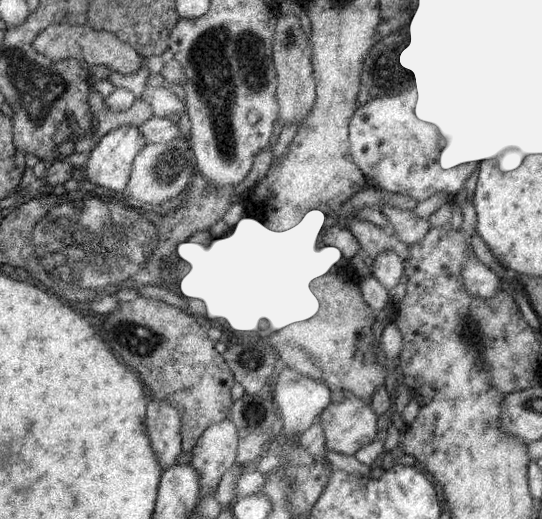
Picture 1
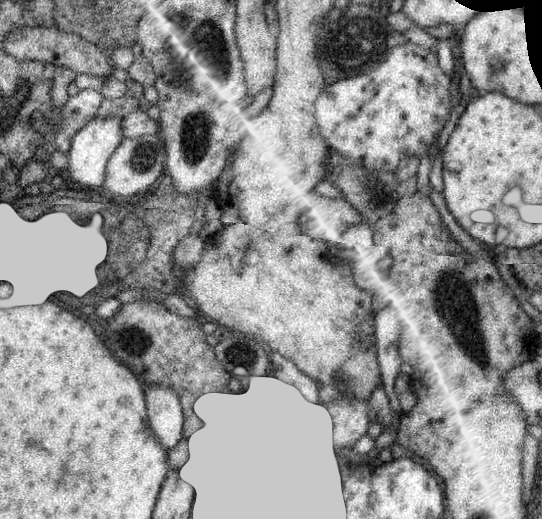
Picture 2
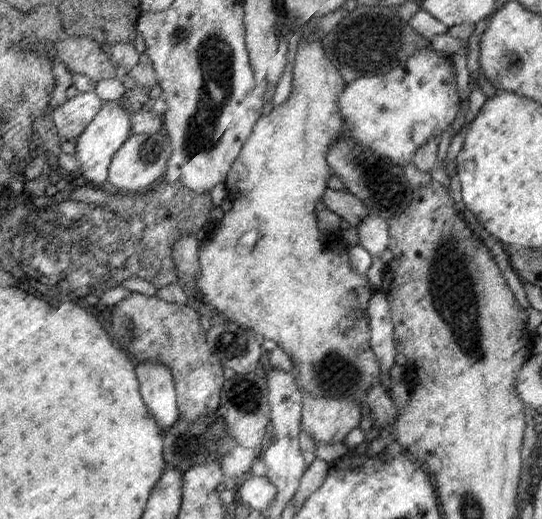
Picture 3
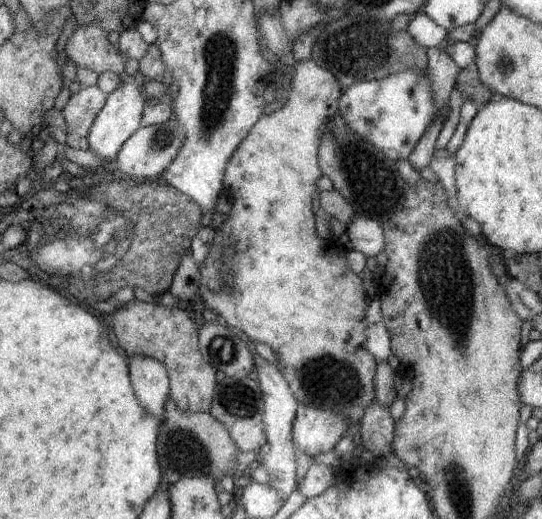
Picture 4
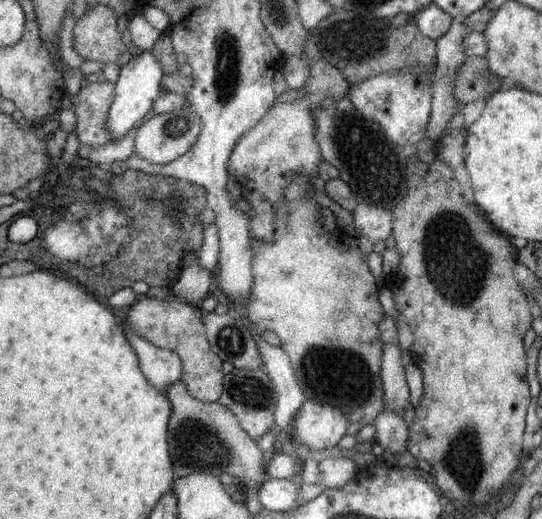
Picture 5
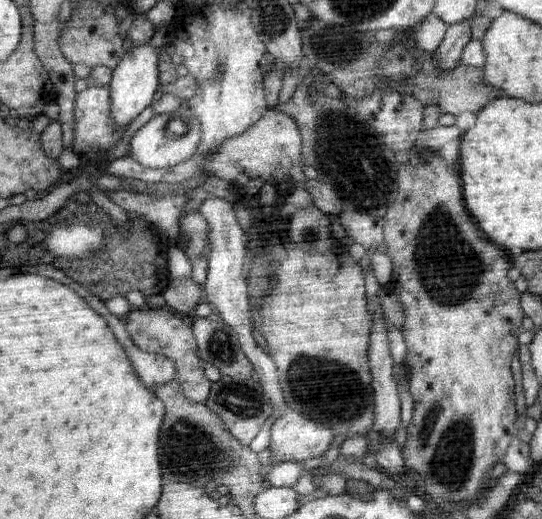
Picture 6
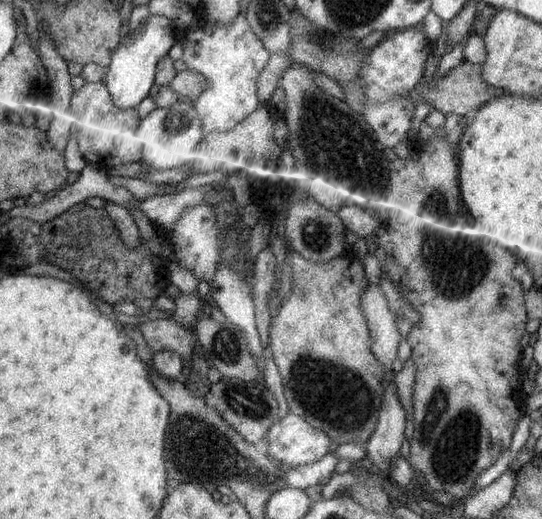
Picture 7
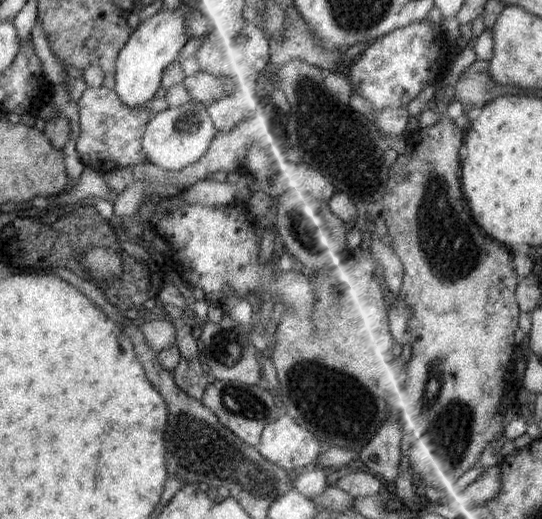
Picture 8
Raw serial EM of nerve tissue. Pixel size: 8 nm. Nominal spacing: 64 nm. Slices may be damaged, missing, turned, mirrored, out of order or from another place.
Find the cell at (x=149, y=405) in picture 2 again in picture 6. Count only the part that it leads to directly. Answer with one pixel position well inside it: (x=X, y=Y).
(x=152, y=368)

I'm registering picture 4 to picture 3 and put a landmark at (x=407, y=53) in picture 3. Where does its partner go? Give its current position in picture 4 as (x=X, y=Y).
(x=402, y=58)

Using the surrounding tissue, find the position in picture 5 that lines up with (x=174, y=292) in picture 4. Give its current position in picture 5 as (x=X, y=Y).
(x=183, y=285)

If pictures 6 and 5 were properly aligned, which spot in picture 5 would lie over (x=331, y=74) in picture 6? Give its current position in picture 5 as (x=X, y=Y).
(x=338, y=65)

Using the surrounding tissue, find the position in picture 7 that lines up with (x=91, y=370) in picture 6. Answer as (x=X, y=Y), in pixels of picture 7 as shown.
(x=95, y=371)

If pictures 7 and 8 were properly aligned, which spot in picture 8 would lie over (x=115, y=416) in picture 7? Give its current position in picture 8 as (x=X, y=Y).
(x=113, y=418)

